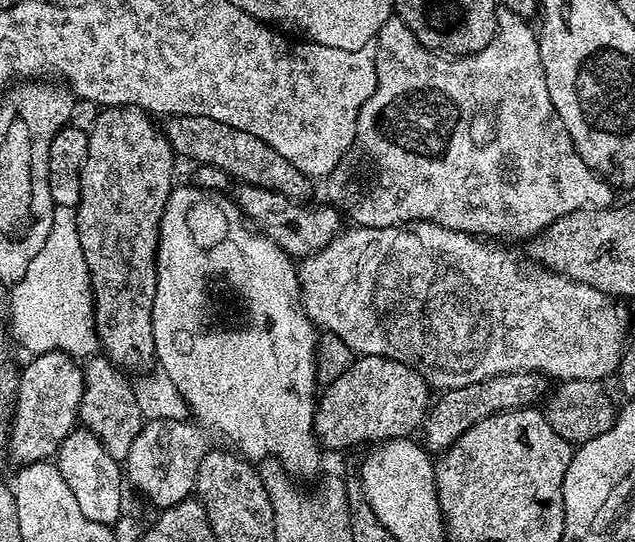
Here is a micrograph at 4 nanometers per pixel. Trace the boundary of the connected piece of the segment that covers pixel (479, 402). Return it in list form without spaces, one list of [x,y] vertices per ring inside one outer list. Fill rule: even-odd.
[[[511,372],[501,376],[491,376],[482,382],[470,382],[470,386],[458,386],[439,393],[429,407],[427,417],[422,425],[422,443],[429,453],[443,454],[448,447],[470,426],[478,426],[486,418],[503,412],[513,412],[519,408],[539,405],[550,391],[549,377],[540,372]]]

